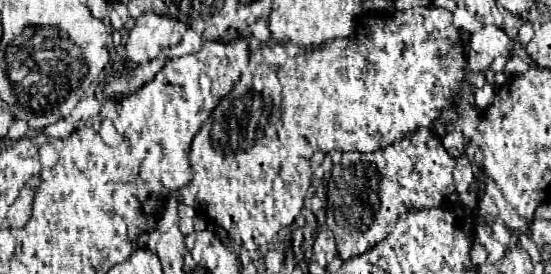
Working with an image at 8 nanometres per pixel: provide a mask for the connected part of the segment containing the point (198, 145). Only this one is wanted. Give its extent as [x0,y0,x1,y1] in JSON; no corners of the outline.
[185,65,313,253]

